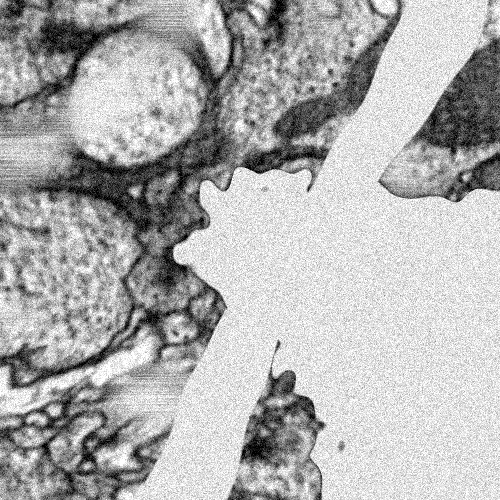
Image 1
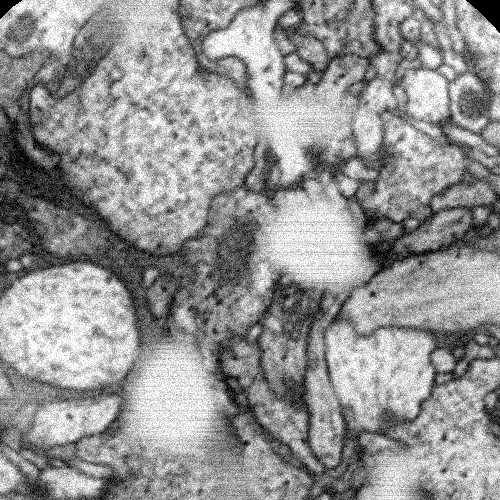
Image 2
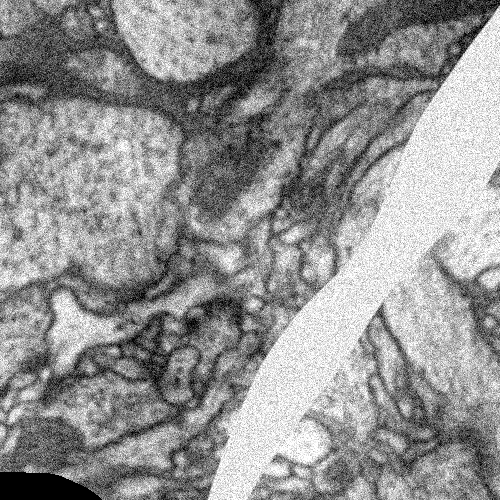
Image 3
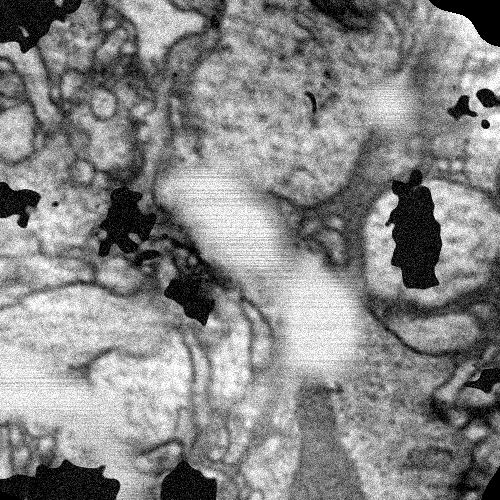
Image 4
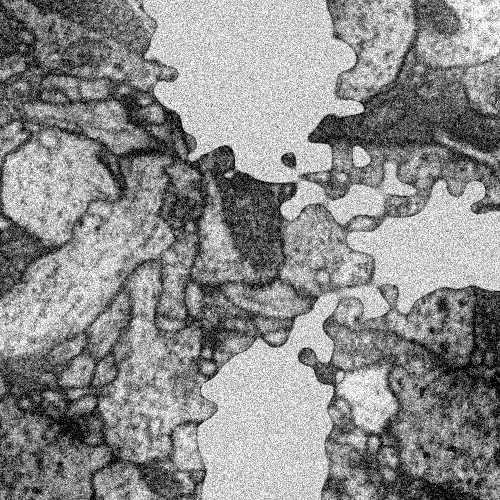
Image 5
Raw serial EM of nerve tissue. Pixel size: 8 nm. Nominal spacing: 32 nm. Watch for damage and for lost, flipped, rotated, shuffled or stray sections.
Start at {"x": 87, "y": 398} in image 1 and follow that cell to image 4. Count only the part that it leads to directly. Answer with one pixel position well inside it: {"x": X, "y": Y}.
{"x": 140, "y": 109}

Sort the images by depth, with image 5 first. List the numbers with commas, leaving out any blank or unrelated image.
5, 4, 3, 2, 1

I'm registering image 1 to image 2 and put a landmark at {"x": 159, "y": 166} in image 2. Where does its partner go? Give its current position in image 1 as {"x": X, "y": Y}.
{"x": 71, "y": 264}

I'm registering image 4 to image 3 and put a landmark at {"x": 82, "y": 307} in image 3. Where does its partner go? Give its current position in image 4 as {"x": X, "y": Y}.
{"x": 182, "y": 37}

